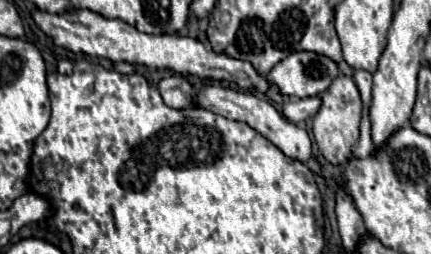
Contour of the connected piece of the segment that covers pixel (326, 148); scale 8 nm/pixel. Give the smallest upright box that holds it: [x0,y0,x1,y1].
[312,75,362,165]

